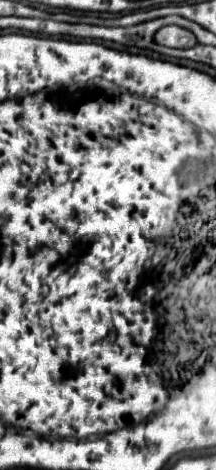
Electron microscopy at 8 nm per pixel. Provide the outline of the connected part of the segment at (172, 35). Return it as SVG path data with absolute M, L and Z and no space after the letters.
M163 26L155 34L155 40L157 40L157 44L169 46L169 48L191 48L193 44L197 44L195 34L187 28L179 28L179 26Z

